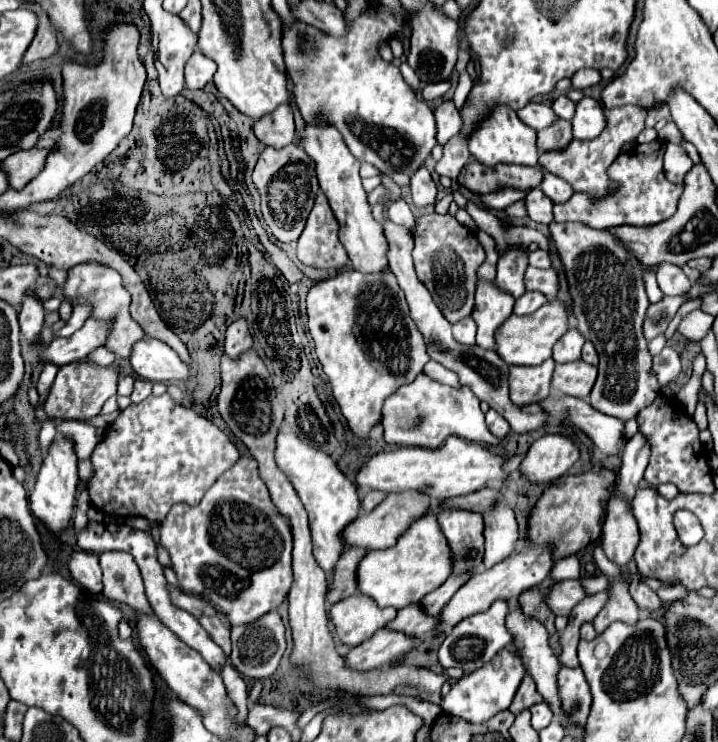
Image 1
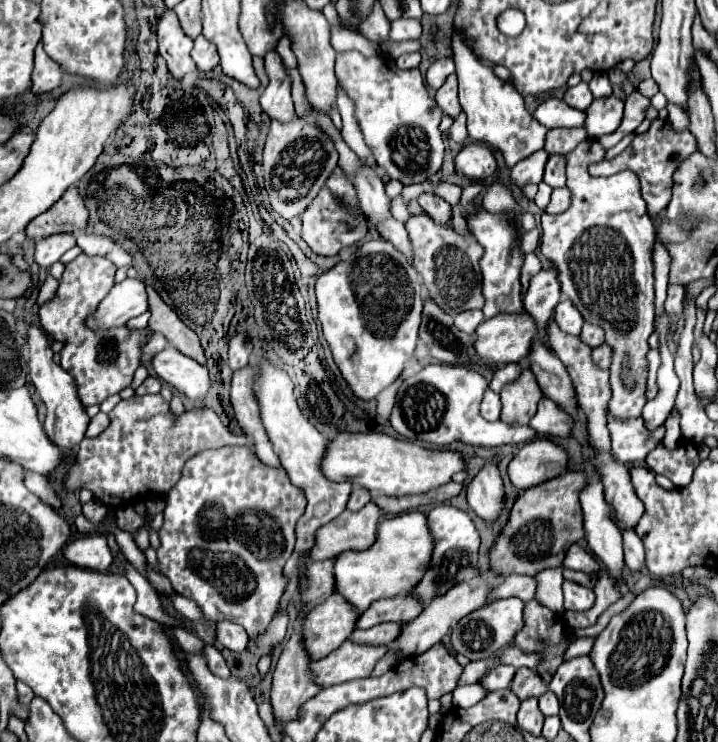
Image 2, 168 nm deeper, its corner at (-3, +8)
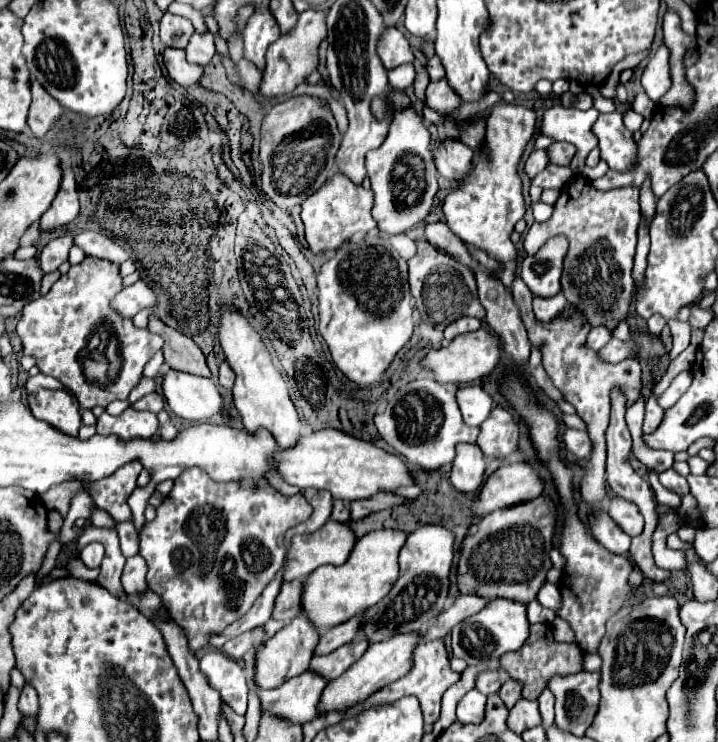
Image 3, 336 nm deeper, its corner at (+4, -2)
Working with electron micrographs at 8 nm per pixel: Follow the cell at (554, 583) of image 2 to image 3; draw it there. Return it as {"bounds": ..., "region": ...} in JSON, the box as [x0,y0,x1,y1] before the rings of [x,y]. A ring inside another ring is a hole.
{"bounds":[527,601,557,625],"region":[[[531,601],[531,603],[527,605],[527,617],[529,617],[531,623],[547,623],[547,625],[551,625],[557,615],[555,615],[555,611],[551,611],[551,609],[541,607],[537,601]]]}

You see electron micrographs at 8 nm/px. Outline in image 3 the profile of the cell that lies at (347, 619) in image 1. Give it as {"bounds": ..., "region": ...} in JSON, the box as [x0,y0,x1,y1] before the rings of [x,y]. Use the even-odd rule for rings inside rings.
{"bounds":[255,615,319,689],"region":[[[303,615],[295,617],[289,625],[285,625],[271,639],[267,639],[265,645],[261,647],[261,651],[257,651],[257,655],[255,655],[255,685],[259,689],[275,689],[285,679],[305,673],[307,665],[313,657],[313,647],[317,645],[317,639],[319,639],[319,633],[307,619]]]}

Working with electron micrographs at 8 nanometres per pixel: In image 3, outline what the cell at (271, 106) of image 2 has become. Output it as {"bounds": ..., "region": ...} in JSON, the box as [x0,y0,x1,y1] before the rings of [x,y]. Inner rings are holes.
{"bounds":[261,9,327,97],"region":[[[307,9],[299,15],[297,25],[289,33],[281,35],[275,43],[269,45],[267,55],[265,55],[267,67],[265,67],[263,79],[261,79],[261,95],[265,95],[265,97],[293,95],[297,85],[301,85],[307,79],[307,75],[311,75],[315,71],[315,67],[319,65],[319,45],[327,37],[325,17],[327,17],[327,13],[321,9]]]}

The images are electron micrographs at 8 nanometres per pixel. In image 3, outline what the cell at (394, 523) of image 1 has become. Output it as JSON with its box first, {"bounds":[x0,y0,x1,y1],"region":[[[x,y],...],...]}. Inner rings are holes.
{"bounds":[283,521,355,581],"region":[[[327,521],[319,531],[309,533],[309,535],[295,535],[291,539],[291,547],[287,549],[287,557],[285,557],[285,573],[283,579],[291,581],[291,579],[305,579],[313,569],[321,567],[321,565],[341,565],[345,563],[345,559],[349,557],[349,551],[353,549],[355,543],[355,535],[353,531],[343,525],[343,523],[333,523]]]}

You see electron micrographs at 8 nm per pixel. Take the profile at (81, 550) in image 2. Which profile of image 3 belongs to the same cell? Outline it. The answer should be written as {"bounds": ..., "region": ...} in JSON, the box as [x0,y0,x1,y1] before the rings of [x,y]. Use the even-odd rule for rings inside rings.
{"bounds":[79,543,103,567],"region":[[[89,543],[89,545],[81,551],[79,559],[81,559],[87,567],[99,567],[101,561],[103,561],[103,545],[101,545],[101,543]]]}

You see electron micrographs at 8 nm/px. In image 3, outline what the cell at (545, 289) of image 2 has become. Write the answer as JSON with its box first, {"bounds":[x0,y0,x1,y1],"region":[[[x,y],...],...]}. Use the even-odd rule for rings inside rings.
{"bounds":[521,235,569,295],"region":[[[563,235],[551,237],[535,255],[527,255],[521,263],[521,279],[537,295],[555,295],[561,291],[563,259],[569,251],[569,241]]]}

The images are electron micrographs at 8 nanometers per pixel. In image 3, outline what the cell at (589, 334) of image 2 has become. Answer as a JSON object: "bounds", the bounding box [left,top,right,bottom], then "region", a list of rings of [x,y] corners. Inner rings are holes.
{"bounds":[587,325,611,351],"region":[[[599,325],[599,327],[593,327],[587,341],[589,341],[589,347],[593,347],[595,351],[599,351],[603,345],[607,345],[607,341],[611,339],[611,333],[605,325]]]}

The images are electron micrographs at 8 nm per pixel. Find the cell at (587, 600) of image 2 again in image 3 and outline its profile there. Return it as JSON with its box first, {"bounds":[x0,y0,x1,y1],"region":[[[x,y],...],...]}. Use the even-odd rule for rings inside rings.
{"bounds":[537,583,561,609],"region":[[[545,583],[539,593],[537,593],[537,601],[543,605],[543,607],[549,607],[549,609],[557,609],[557,603],[561,601],[561,591],[557,585],[553,583]]]}

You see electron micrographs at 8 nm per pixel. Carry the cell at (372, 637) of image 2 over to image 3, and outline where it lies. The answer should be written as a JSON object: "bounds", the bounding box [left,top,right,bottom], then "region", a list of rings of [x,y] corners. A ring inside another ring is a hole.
{"bounds":[309,641,367,679],"region":[[[353,641],[347,645],[341,645],[337,651],[321,657],[313,657],[309,663],[309,671],[321,675],[323,679],[337,679],[343,675],[367,649],[365,641]]]}

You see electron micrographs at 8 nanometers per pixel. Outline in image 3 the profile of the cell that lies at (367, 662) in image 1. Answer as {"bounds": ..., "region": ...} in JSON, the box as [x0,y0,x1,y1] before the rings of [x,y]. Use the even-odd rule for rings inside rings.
{"bounds":[257,671,327,725],"region":[[[305,671],[303,675],[287,679],[277,689],[259,691],[257,695],[261,701],[261,713],[303,725],[317,717],[317,703],[327,683],[327,679],[319,679],[313,673]]]}

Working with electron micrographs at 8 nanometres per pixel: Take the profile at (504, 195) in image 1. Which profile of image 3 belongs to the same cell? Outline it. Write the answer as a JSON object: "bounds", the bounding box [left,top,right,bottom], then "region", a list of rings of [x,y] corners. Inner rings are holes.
{"bounds":[525,149,549,179],"region":[[[537,149],[537,151],[533,151],[533,153],[529,155],[529,159],[527,159],[527,163],[525,163],[525,171],[527,171],[527,175],[533,179],[543,167],[547,167],[547,163],[549,163],[547,151]]]}

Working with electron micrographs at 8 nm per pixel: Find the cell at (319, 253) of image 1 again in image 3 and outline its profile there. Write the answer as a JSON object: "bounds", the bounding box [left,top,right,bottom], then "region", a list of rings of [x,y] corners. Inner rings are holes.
{"bounds":[301,179,377,253],"region":[[[349,179],[349,183],[323,183],[321,189],[317,189],[311,197],[303,201],[301,219],[305,225],[305,237],[309,243],[309,249],[313,253],[321,253],[325,249],[337,249],[345,239],[351,239],[353,235],[369,233],[377,229],[371,215],[373,207],[373,191],[365,189],[363,185],[357,185]]]}

